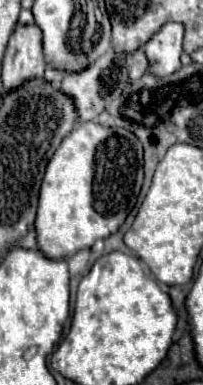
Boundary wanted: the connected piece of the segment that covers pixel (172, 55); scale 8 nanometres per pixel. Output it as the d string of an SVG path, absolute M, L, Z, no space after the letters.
M167 22L143 46L147 58L155 62L151 66L153 74L167 76L169 72L177 72L177 68L181 68L179 56L183 52L183 34L185 34L185 26L183 24Z

